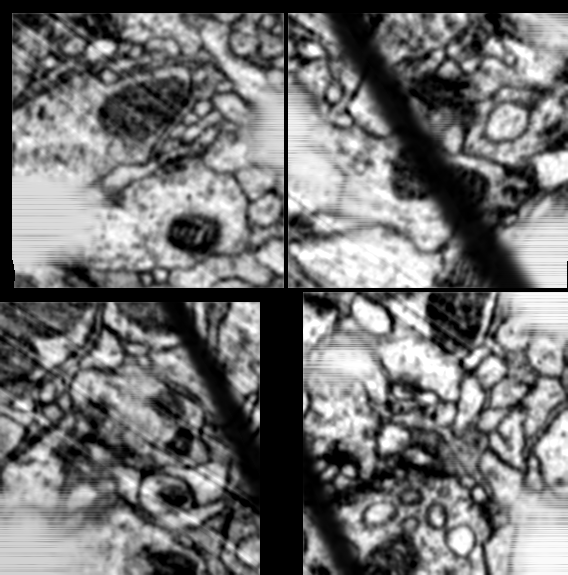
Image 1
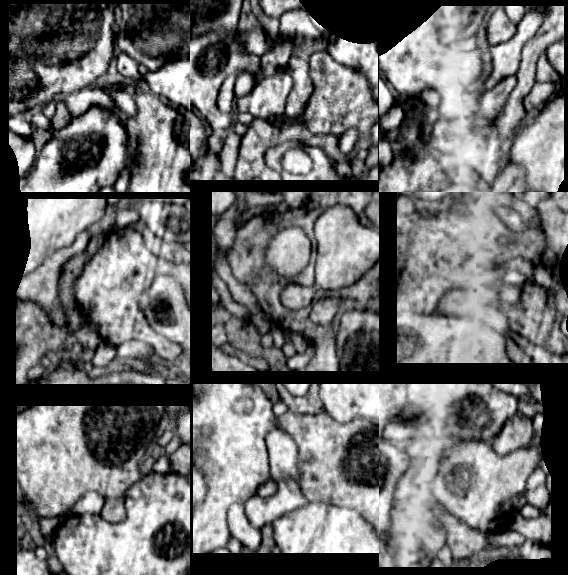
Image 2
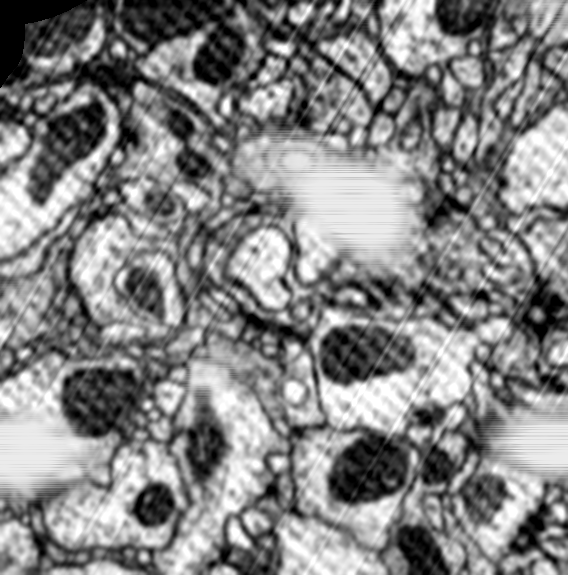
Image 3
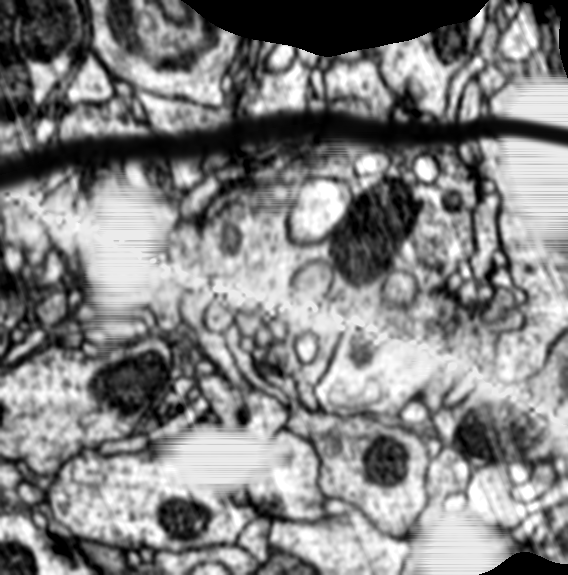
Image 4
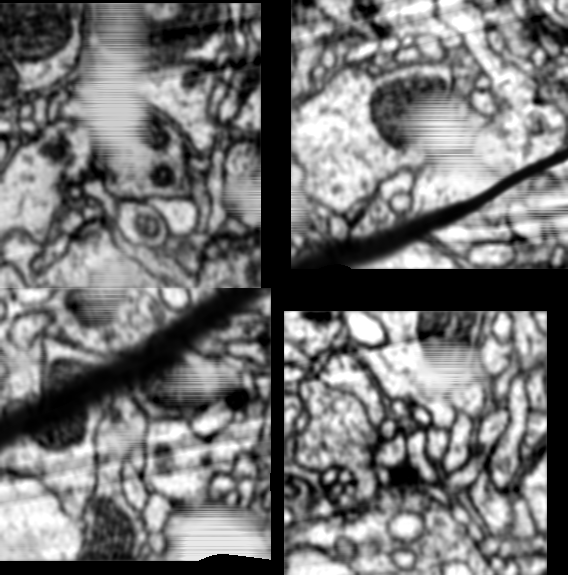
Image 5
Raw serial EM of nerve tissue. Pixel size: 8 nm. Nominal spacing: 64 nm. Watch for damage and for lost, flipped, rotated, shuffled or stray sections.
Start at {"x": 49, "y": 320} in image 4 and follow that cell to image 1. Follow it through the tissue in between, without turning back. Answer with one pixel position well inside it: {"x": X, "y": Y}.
{"x": 73, "y": 48}

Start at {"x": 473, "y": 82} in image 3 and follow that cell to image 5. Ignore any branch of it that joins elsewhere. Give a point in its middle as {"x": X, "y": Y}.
{"x": 469, "y": 400}

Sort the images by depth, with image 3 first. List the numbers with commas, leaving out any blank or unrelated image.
3, 2, 5, 1, 4

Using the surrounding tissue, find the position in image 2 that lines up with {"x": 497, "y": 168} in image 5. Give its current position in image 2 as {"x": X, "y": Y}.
{"x": 202, "y": 450}

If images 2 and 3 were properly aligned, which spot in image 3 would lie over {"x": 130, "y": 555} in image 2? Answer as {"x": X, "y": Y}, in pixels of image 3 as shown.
{"x": 114, "y": 522}

